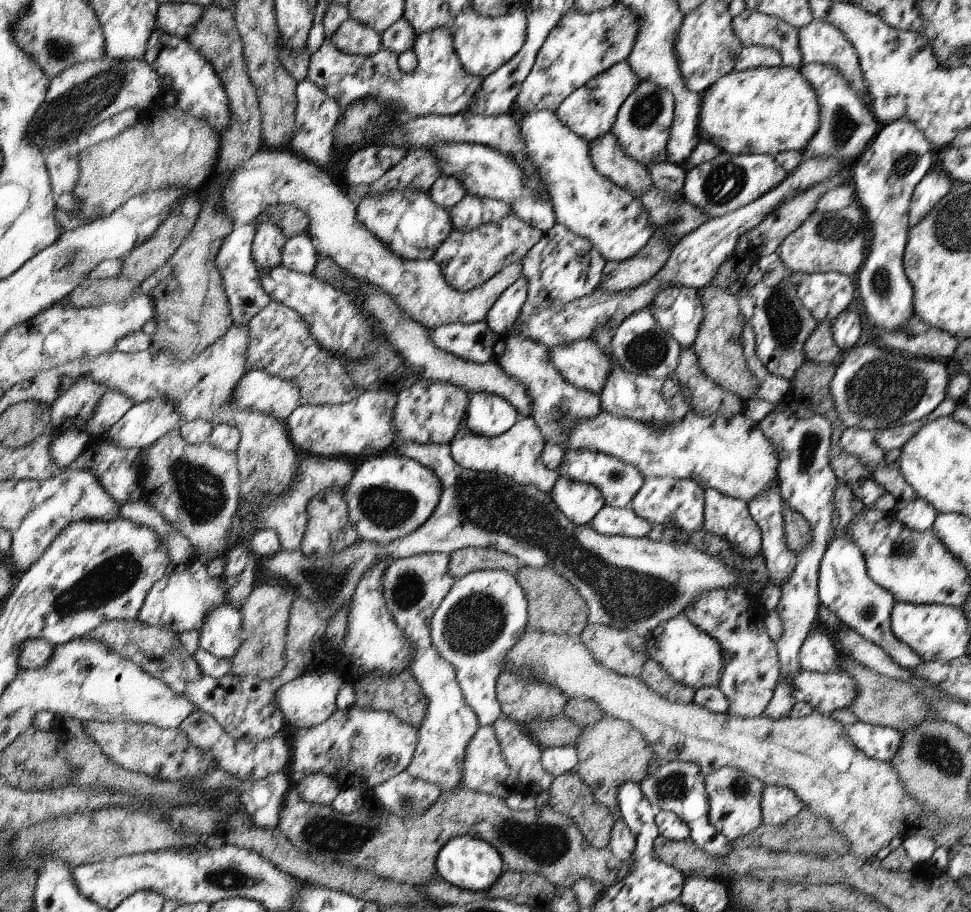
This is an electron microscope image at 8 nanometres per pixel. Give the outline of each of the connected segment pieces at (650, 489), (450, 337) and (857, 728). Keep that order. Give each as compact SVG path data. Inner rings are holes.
M654 477L653 479L646 479L643 487L632 499L630 506L638 516L647 518L650 522L661 525L666 525L670 522L673 526L682 528L686 534L691 534L703 529L705 491L696 481L690 479L673 479L670 477Z
M487 321L448 323L430 329L430 342L452 356L473 363L498 362L504 349L505 335L496 334Z
M861 721L850 727L844 726L844 734L848 734L852 744L865 757L880 762L890 762L902 740L902 733L894 728Z

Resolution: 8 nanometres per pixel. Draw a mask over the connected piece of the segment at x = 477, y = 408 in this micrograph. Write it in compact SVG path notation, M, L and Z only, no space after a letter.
M474 393L470 395L468 407L464 426L470 432L486 438L499 437L506 433L520 416L506 398L496 394Z

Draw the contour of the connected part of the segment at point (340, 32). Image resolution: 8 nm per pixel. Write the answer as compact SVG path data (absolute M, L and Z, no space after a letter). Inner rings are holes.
M350 16L336 30L336 34L332 36L332 43L346 54L369 58L382 49L381 35Z

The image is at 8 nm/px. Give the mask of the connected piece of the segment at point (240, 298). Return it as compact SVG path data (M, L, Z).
M240 225L236 230L228 234L227 241L223 243L219 251L218 268L220 275L223 276L223 287L226 288L227 298L231 300L232 319L238 326L246 326L264 308L268 307L271 299L262 284L260 284L260 274L252 258L252 242L256 234L256 227L252 225Z

